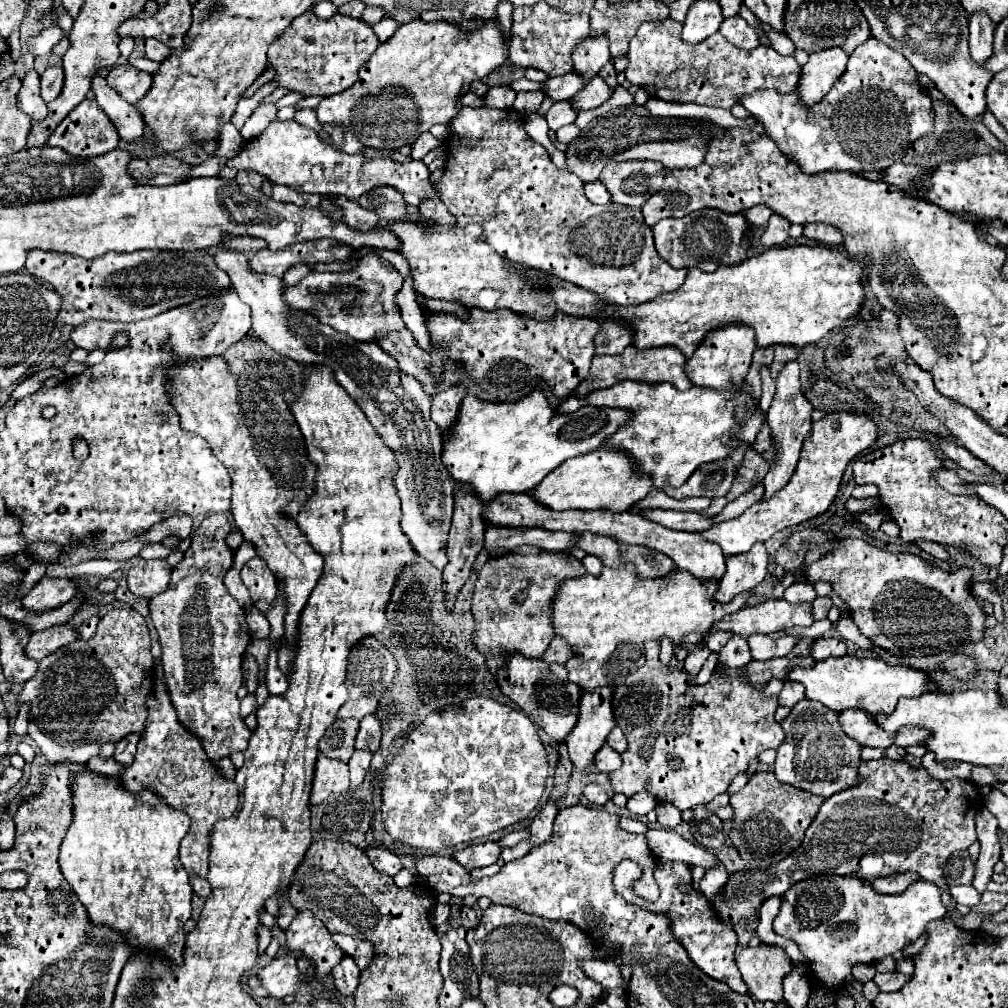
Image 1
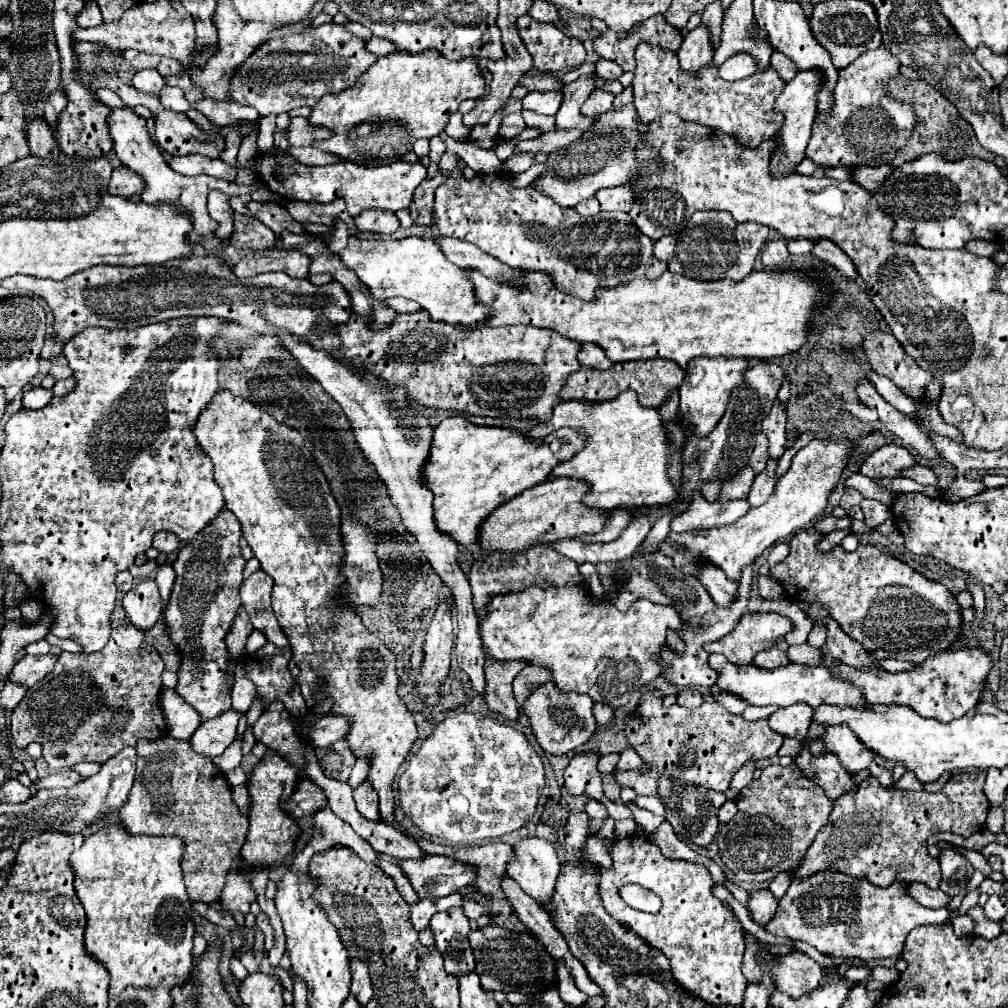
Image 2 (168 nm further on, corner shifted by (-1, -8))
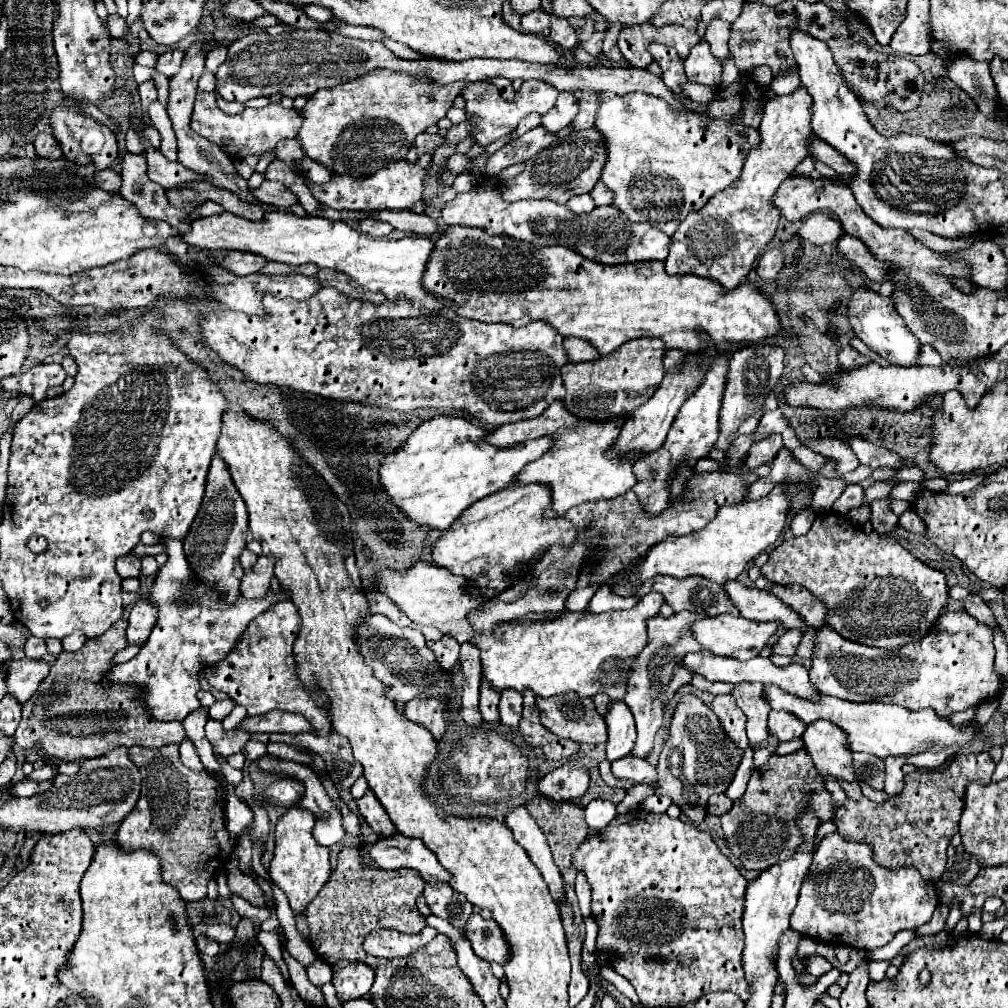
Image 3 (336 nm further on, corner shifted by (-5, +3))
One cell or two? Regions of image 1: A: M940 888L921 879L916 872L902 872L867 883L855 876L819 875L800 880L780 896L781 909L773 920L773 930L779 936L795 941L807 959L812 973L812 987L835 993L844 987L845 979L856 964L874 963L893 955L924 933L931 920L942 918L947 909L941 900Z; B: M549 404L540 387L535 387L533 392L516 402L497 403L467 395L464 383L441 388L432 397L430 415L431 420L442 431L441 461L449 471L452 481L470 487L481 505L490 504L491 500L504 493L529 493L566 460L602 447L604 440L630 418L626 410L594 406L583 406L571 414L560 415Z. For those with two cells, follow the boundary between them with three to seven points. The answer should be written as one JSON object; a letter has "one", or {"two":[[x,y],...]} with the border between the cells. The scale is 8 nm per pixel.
{"A":{"two":[[921,879],[897,894],[883,894],[876,890],[871,885],[872,883]]},"B":{"two":[[466,394],[460,401],[454,422],[442,432]]}}

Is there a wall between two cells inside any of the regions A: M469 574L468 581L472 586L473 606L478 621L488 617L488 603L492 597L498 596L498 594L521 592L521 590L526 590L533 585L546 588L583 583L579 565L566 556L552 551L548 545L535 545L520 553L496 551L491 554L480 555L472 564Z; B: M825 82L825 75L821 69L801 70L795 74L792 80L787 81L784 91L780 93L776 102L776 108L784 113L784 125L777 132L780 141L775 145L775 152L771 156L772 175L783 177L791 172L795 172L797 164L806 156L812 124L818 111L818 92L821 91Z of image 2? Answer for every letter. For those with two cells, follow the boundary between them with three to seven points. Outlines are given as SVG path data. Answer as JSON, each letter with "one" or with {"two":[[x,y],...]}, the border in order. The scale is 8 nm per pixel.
{"A":"one","B":"one"}

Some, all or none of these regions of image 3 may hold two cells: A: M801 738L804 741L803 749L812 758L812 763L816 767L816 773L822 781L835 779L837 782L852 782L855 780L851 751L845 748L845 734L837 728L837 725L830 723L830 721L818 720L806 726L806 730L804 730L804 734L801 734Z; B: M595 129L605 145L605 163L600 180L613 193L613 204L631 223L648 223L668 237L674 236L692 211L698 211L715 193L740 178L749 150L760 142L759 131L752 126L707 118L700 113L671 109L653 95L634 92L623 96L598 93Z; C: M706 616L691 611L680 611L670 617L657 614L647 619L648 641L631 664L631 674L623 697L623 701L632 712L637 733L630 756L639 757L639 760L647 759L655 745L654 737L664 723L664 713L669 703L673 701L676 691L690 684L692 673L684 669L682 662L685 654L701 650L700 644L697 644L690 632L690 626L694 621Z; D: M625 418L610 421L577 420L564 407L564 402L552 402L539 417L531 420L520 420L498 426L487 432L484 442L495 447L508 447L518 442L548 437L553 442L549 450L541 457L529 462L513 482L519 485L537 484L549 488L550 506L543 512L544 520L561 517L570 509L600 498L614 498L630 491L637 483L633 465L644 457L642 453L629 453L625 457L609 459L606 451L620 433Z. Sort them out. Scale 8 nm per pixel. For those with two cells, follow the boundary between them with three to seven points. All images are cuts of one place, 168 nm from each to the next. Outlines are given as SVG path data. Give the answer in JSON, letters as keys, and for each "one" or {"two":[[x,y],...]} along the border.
{"A":"one","B":"one","C":"one","D":"one"}

